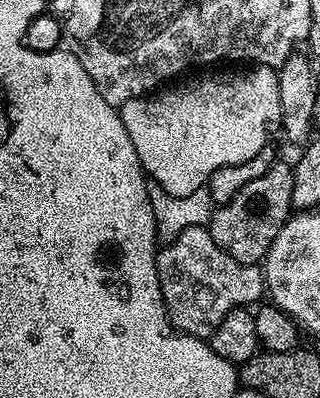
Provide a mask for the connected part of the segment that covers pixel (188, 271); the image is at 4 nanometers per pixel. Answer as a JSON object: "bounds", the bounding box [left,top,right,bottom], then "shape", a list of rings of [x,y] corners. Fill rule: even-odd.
{"bounds":[157,226,267,338],"shape":[[[191,226],[183,230],[183,234],[179,234],[174,240],[168,241],[157,253],[157,269],[169,323],[178,332],[188,332],[189,335],[198,338],[212,336],[219,322],[223,322],[223,318],[227,318],[231,310],[256,305],[267,292],[262,269],[256,264],[244,264],[231,258],[231,254],[227,254],[217,245],[215,238],[211,238],[209,229],[205,226]]]}

